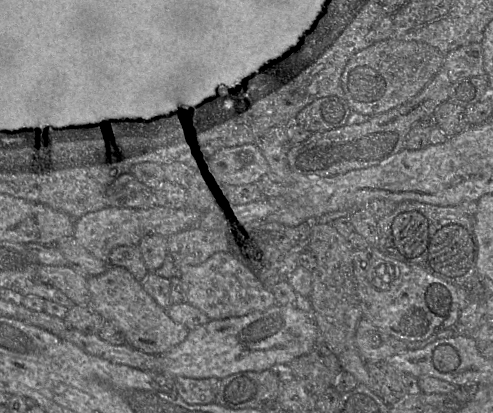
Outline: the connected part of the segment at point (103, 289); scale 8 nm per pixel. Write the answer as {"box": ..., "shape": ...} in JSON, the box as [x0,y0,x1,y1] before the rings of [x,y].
{"box":[88,265,189,354],"shape":[[[110,265],[107,270],[88,277],[91,295],[89,306],[124,335],[125,344],[148,354],[163,354],[183,342],[189,328],[173,321],[143,288],[142,283],[125,268]]]}

